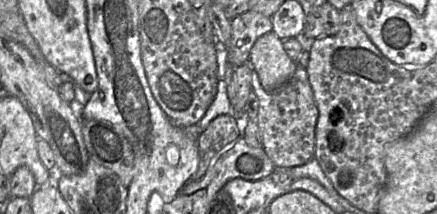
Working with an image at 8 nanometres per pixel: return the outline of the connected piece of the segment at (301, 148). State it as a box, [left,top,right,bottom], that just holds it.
[252,65,319,168]

